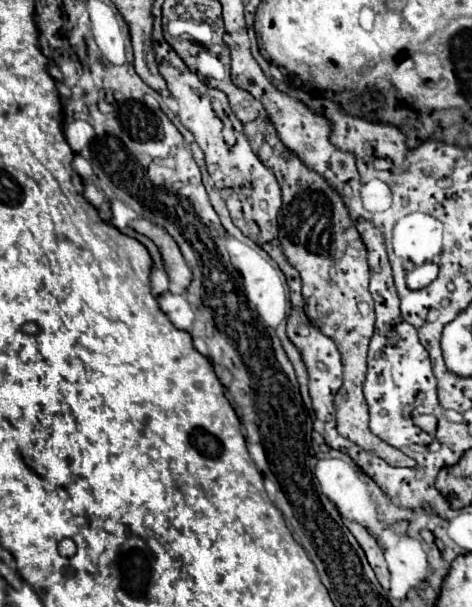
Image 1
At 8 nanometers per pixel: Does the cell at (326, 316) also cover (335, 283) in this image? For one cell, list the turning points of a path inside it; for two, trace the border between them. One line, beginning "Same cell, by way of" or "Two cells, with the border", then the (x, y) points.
Same cell, by way of (322, 300)

